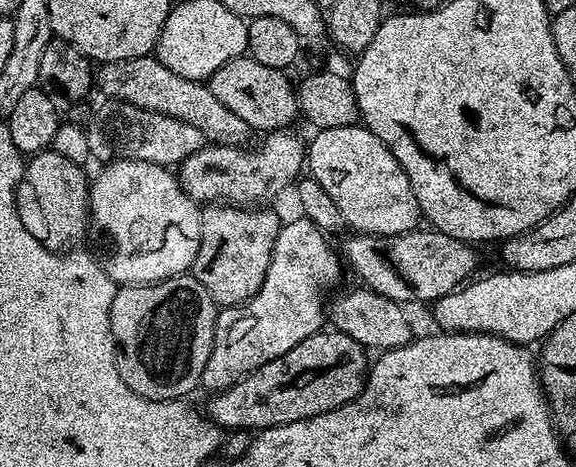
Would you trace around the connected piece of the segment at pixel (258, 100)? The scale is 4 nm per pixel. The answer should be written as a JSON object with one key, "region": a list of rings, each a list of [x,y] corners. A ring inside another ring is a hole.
{"region":[[[244,54],[225,62],[221,70],[213,73],[209,87],[213,90],[213,98],[225,102],[225,106],[229,106],[229,110],[238,114],[256,133],[266,134],[290,129],[299,116],[297,88],[287,75],[282,68],[261,66],[261,62]]]}

